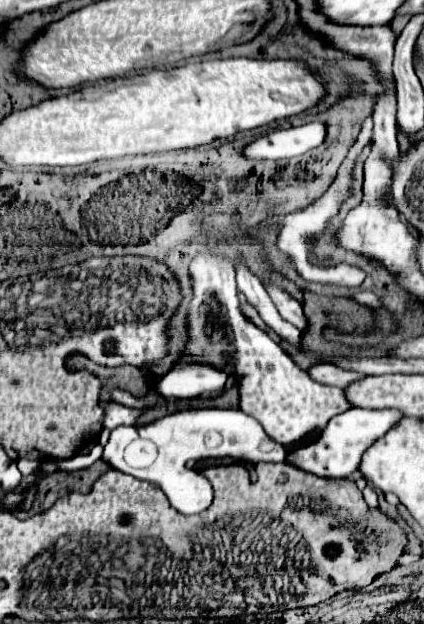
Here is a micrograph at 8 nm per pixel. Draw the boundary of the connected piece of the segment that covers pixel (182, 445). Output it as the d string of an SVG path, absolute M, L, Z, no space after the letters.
M179 409L147 425L121 425L111 431L109 443L103 449L103 461L113 469L159 485L161 489L169 487L169 491L163 491L169 501L173 475L181 475L183 465L191 459L203 461L233 457L247 463L279 463L285 459L285 455L287 449L269 439L269 435L265 435L253 417L235 409Z

